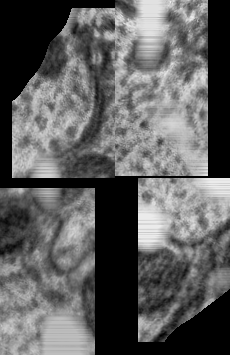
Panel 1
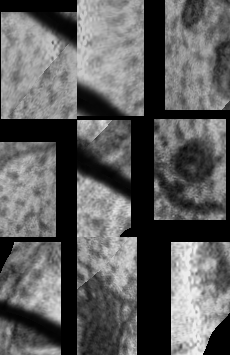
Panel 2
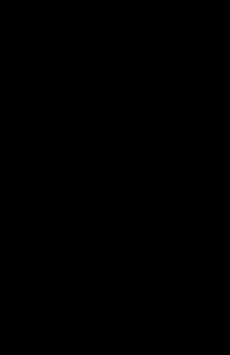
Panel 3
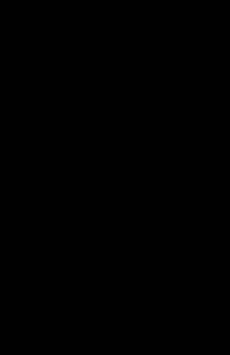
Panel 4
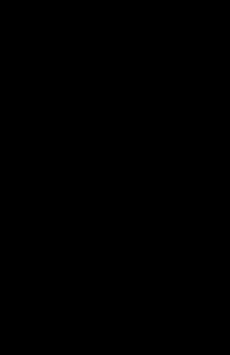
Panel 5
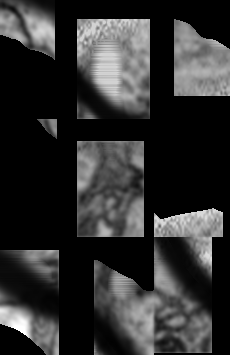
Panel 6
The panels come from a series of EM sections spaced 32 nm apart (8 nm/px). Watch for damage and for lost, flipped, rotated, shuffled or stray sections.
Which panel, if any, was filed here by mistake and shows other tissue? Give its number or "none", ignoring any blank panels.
6

